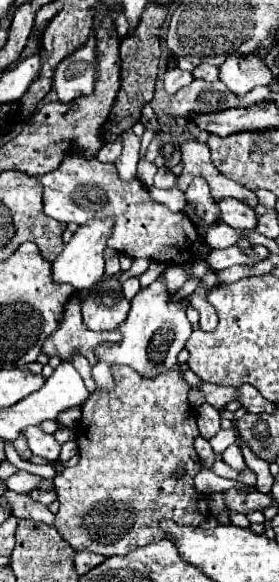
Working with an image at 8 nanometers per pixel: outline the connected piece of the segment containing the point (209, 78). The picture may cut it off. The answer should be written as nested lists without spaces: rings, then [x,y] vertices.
[[[199,64],[193,70],[193,76],[195,78],[201,78],[205,82],[217,82],[219,80],[219,68],[217,66],[211,66],[211,64]]]

